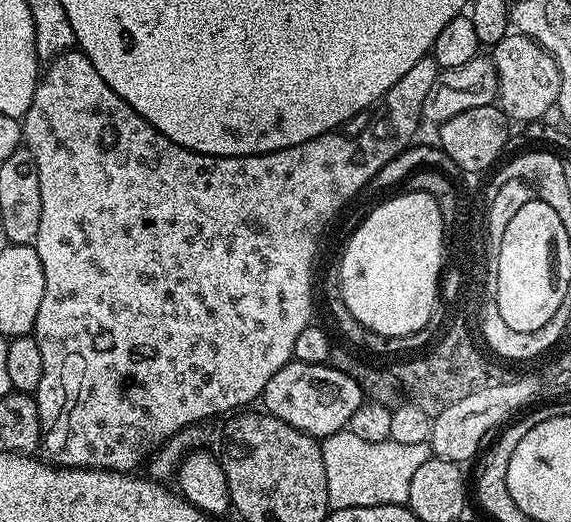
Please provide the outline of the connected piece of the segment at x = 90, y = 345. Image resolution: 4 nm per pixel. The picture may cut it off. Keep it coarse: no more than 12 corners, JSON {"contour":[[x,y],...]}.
{"contour":[[80,49],[23,142],[44,457],[133,472],[294,361],[409,149],[175,144]]}

